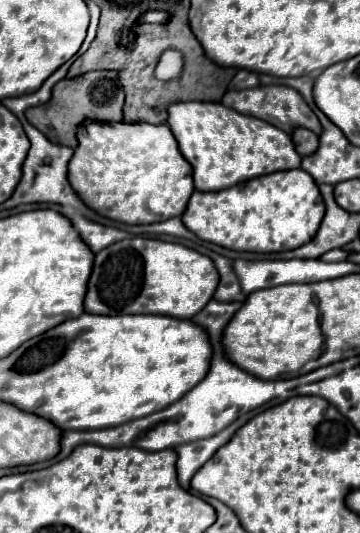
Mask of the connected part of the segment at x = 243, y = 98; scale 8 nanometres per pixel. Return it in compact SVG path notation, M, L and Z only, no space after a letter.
M269 85L269 87L255 87L255 89L243 89L243 91L227 91L221 99L221 105L243 113L243 115L251 115L257 119L263 119L271 125L275 125L277 129L285 131L285 133L293 133L293 129L297 127L305 127L309 131L313 131L315 135L321 135L321 125L319 119L315 117L315 113L311 111L311 107L303 101L303 97L285 85Z

